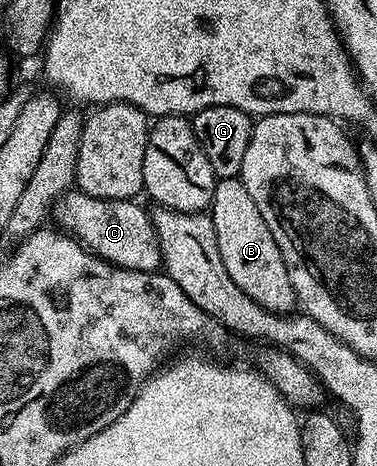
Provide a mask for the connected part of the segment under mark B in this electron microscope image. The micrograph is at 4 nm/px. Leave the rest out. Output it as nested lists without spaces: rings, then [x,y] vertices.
[[[239,177],[217,181],[210,217],[214,224],[214,236],[218,236],[218,253],[222,256],[222,264],[226,264],[226,272],[230,272],[230,280],[234,280],[234,284],[238,284],[238,288],[242,288],[250,300],[262,304],[275,314],[295,311],[298,303],[294,284],[290,284],[286,260],[282,260],[282,252],[274,236],[270,236],[270,228],[266,228],[266,220],[262,220],[258,204],[254,204]]]

